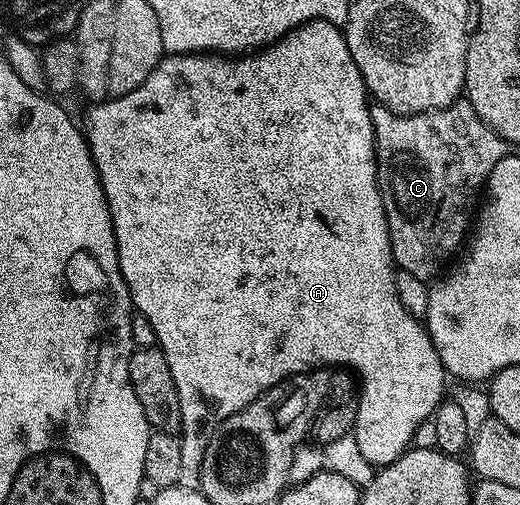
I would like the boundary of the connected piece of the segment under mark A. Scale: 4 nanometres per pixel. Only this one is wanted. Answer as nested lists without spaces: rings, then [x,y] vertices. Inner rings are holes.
[[[316,19],[288,31],[268,47],[244,57],[222,57],[217,53],[166,54],[159,65],[151,69],[147,81],[143,81],[139,89],[94,102],[90,107],[93,108],[89,111],[89,120],[83,123],[83,134],[89,142],[93,166],[97,168],[113,222],[119,269],[129,286],[136,314],[147,317],[147,321],[151,321],[151,329],[155,329],[157,346],[167,361],[167,369],[171,371],[171,381],[175,383],[179,397],[179,438],[183,453],[180,484],[200,488],[203,453],[217,432],[217,426],[227,421],[227,417],[239,413],[239,409],[251,405],[251,401],[284,379],[304,375],[307,371],[333,369],[338,365],[352,369],[359,376],[353,430],[359,453],[374,467],[395,462],[413,443],[416,429],[432,416],[443,401],[443,368],[432,337],[426,331],[426,324],[409,315],[397,296],[397,271],[387,217],[377,188],[377,154],[373,148],[373,126],[369,116],[371,99],[366,94],[359,65],[355,65],[351,49],[347,49],[344,30],[336,23]]]

